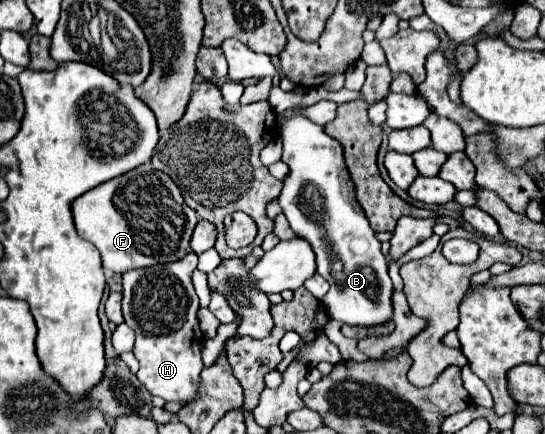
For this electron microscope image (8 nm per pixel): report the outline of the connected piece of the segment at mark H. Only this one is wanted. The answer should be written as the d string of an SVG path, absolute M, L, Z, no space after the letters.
M191 251L183 261L171 265L155 265L123 273L123 317L137 335L133 353L141 365L137 379L151 395L183 405L197 399L203 371L201 347L205 337L199 329L199 299L191 283L195 267L197 255Z

